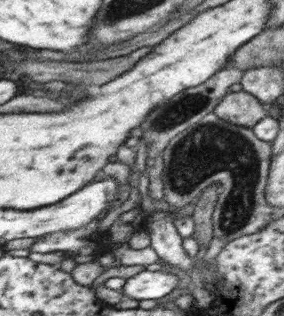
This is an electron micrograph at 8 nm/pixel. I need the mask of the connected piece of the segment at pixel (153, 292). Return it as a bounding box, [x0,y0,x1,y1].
[123,270,178,300]

